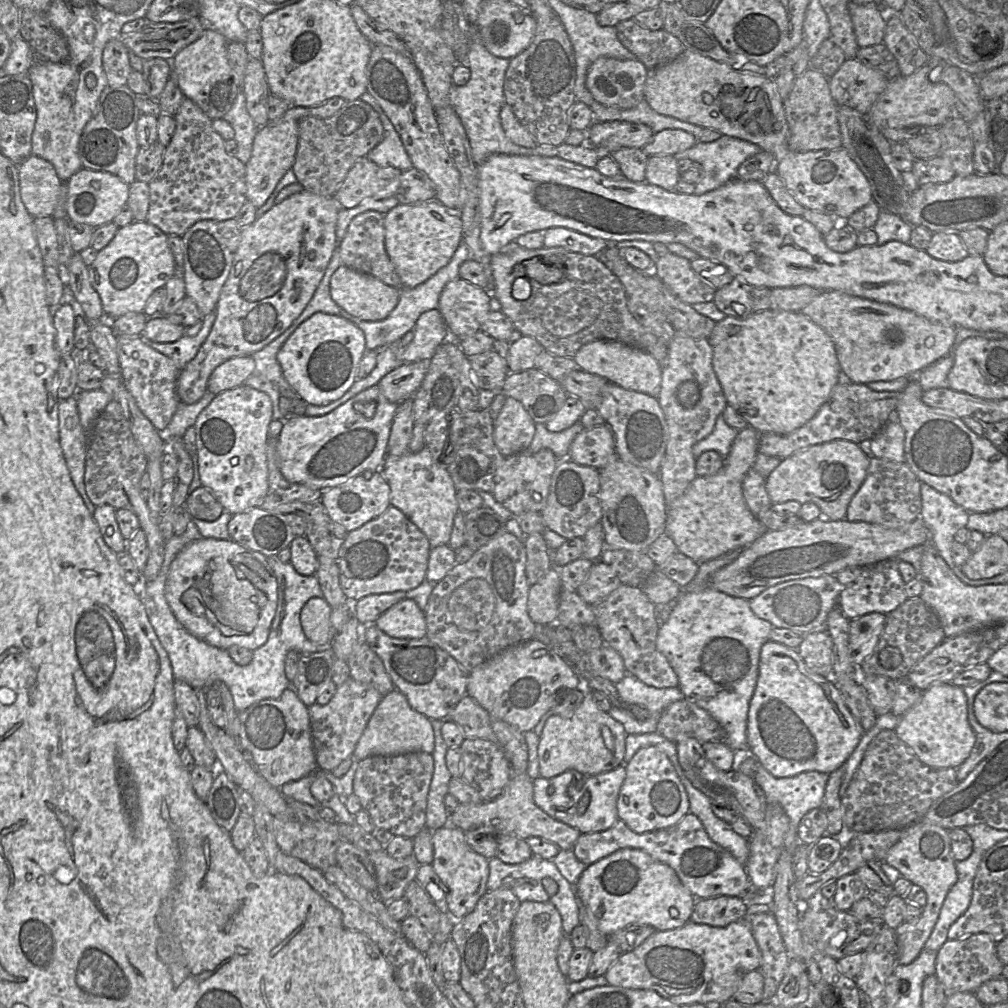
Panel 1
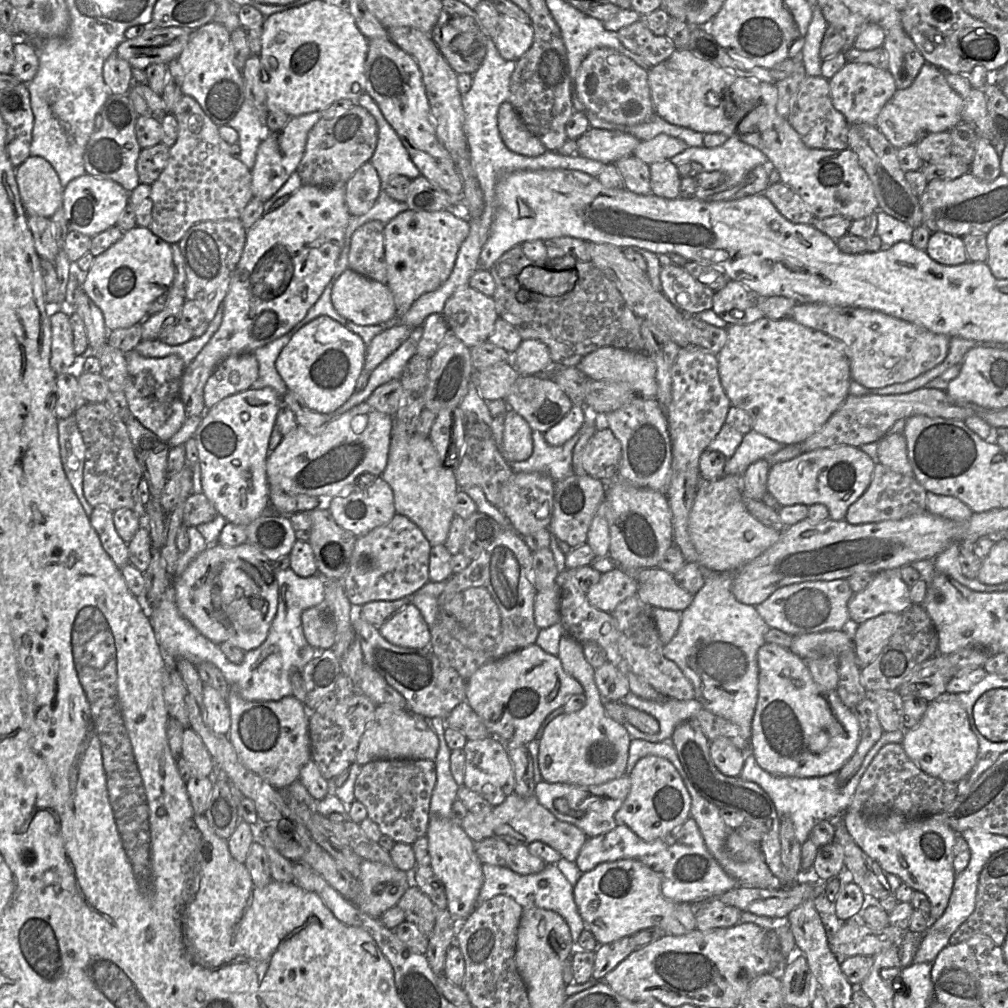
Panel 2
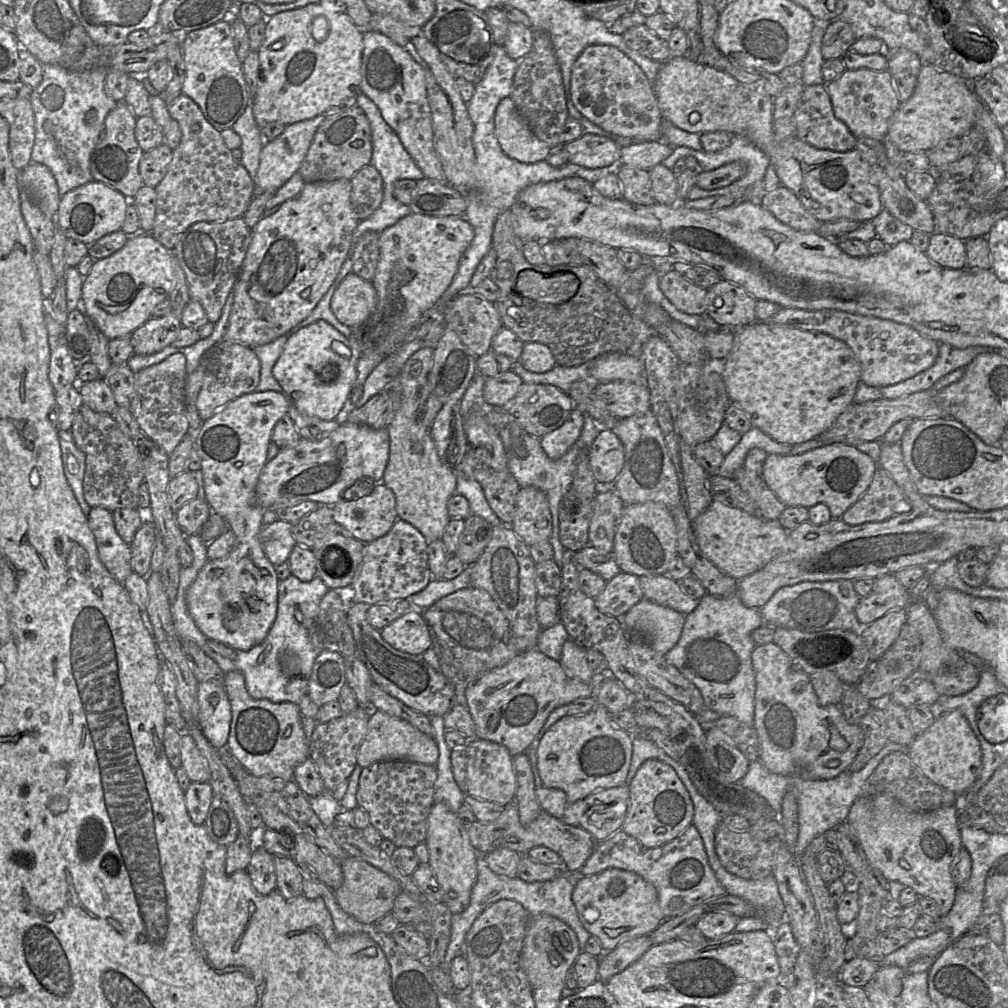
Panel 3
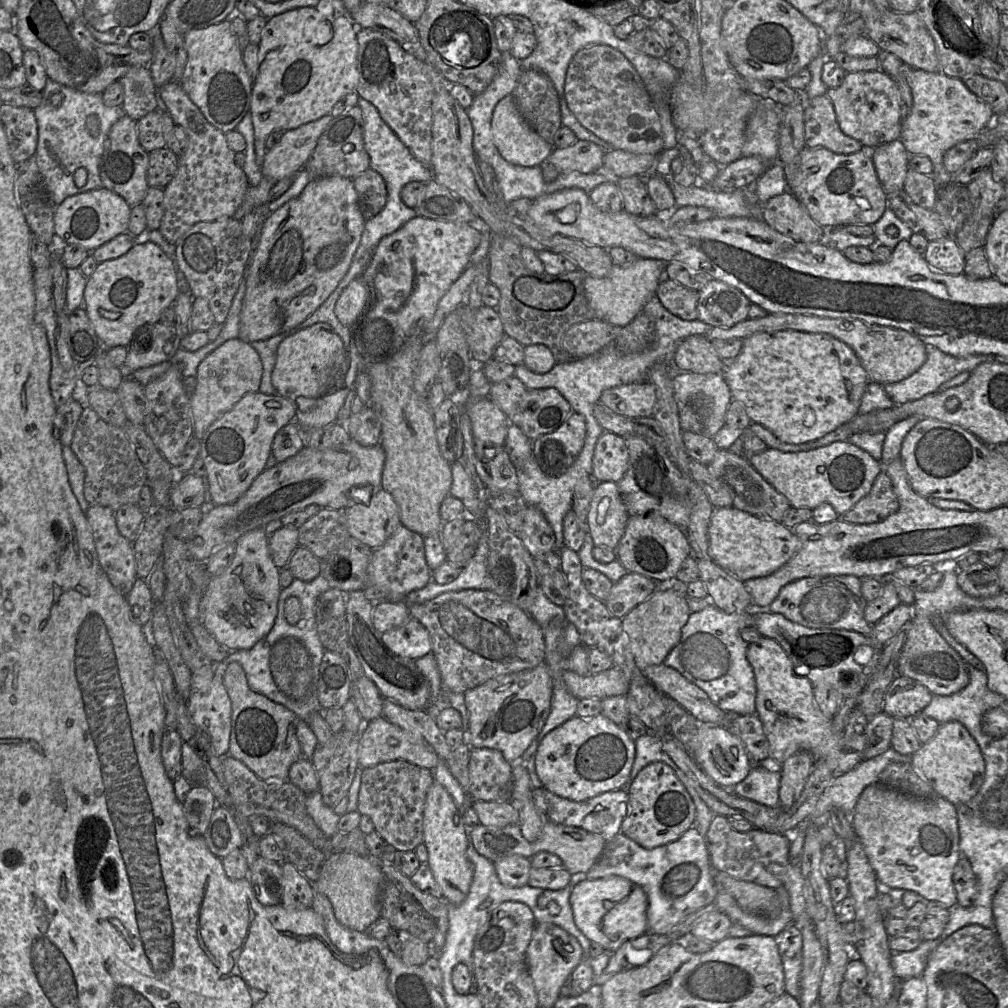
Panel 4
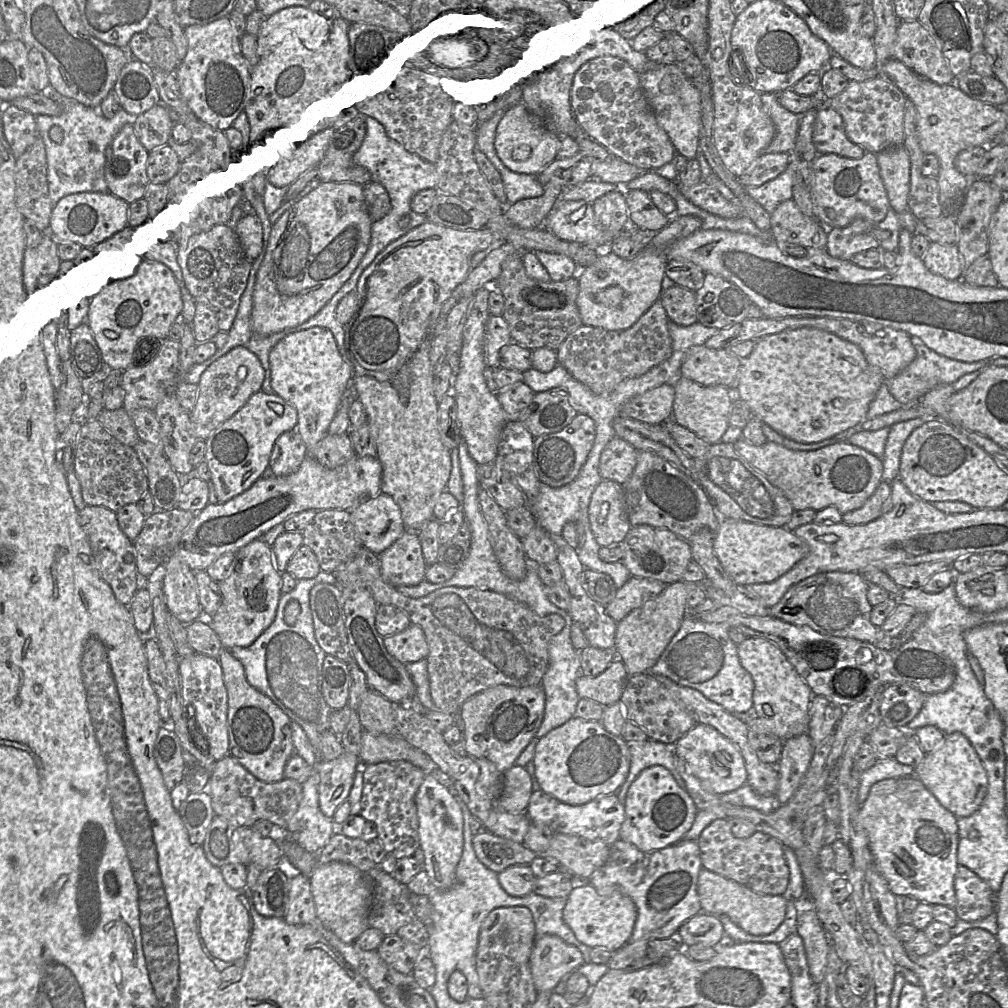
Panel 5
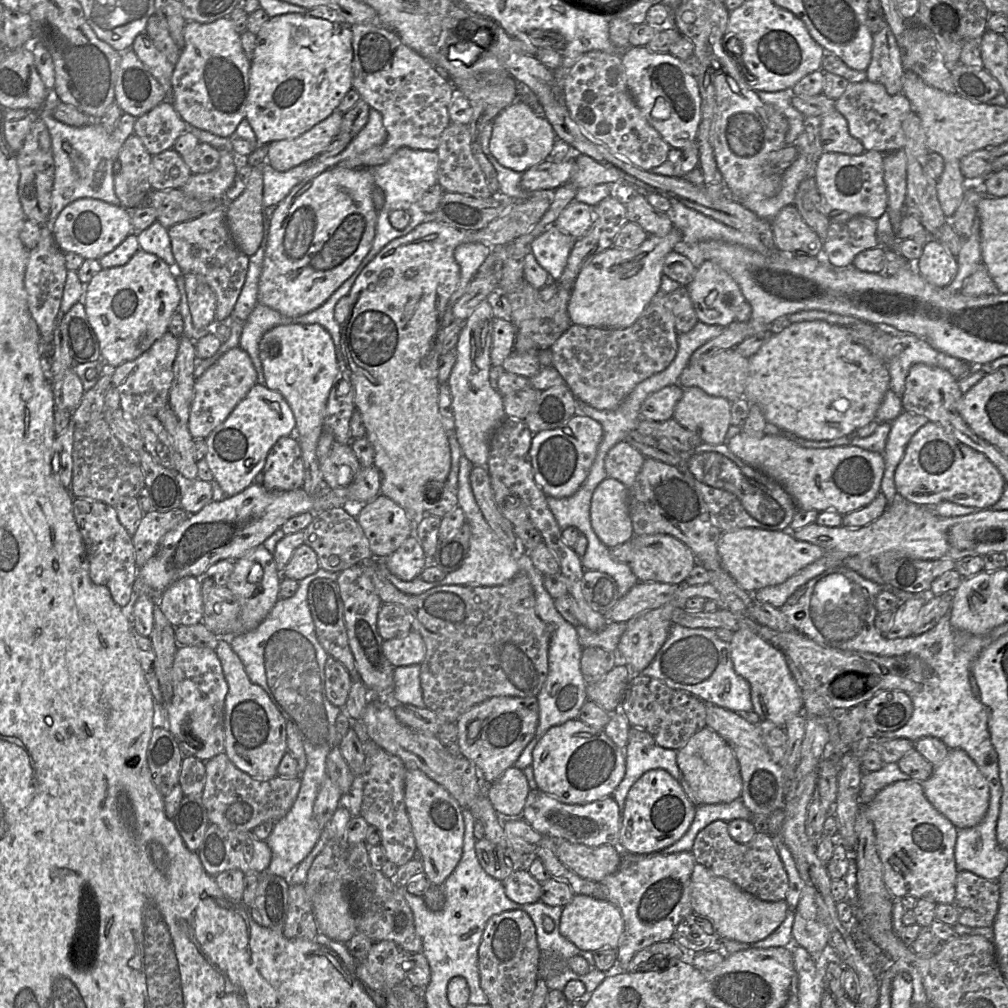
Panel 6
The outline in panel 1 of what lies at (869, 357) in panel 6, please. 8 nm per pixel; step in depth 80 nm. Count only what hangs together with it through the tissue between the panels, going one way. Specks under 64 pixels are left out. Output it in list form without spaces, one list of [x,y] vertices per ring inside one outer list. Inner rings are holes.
[[[768,309],[745,319],[726,316],[708,338],[713,350],[712,366],[727,404],[759,433],[788,434],[807,423],[839,383],[841,373],[830,336],[801,312]]]

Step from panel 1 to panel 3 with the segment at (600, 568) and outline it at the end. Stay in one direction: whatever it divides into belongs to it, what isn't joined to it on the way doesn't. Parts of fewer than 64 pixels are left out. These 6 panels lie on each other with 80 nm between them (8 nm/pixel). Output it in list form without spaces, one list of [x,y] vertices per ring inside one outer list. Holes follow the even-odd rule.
[[[621,571],[607,582],[605,589],[594,601],[602,613],[623,619],[623,616],[643,599],[639,577]]]

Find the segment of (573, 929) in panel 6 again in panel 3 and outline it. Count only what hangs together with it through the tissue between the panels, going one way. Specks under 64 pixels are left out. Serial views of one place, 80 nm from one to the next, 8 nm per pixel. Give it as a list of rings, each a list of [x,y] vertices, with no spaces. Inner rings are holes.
[[[616,868],[574,881],[572,901],[578,917],[588,933],[595,937],[604,952],[640,936],[648,936],[666,919],[660,908],[655,887],[641,876]]]

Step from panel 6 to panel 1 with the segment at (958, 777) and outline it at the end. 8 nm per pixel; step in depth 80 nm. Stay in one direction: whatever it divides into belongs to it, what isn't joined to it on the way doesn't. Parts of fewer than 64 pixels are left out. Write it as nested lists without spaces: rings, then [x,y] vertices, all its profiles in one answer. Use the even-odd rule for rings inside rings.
[[[952,682],[934,684],[923,691],[919,701],[899,718],[894,731],[923,764],[933,769],[957,769],[976,741],[967,717],[964,690]]]

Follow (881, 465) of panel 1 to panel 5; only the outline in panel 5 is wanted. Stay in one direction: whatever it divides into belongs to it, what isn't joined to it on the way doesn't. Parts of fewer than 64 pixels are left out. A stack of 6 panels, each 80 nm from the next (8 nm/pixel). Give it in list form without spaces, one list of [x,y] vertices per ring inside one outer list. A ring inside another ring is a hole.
[[[881,481],[874,494],[864,505],[842,516],[842,522],[847,525],[862,525],[870,523],[891,510],[891,484]]]

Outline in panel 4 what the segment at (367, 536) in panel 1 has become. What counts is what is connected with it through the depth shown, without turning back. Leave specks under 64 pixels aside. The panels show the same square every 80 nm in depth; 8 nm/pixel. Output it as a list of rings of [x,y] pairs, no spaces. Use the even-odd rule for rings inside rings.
[[[400,525],[381,547],[374,549],[368,575],[370,586],[364,593],[373,602],[405,601],[408,593],[422,589],[432,580],[425,559],[424,537]]]

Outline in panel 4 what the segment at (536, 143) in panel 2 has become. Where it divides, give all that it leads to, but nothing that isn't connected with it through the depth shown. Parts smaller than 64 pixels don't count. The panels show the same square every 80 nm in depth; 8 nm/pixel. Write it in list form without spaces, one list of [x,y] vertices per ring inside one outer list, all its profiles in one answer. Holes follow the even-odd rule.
[[[512,94],[500,100],[494,109],[492,136],[501,156],[514,165],[540,166],[553,151],[553,144],[544,140],[523,118]]]

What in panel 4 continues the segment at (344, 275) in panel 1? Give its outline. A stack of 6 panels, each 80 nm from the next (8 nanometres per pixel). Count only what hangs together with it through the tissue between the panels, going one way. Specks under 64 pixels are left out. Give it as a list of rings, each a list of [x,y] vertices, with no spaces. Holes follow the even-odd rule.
[[[362,277],[352,280],[338,298],[334,313],[338,320],[347,327],[352,327],[362,314],[368,292]]]

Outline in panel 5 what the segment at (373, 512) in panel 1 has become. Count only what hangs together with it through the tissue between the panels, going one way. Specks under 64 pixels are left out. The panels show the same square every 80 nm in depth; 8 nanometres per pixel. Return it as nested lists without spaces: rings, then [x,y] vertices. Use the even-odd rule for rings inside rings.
[[[382,492],[357,504],[350,512],[363,546],[376,555],[389,548],[407,530],[400,507]]]

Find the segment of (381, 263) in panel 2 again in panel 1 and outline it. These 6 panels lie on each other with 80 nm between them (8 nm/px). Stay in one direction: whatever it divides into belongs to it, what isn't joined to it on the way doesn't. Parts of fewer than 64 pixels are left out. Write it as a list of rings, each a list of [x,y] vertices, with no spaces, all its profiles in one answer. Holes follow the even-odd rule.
[[[366,211],[354,217],[345,236],[338,244],[338,250],[342,265],[372,275],[383,283],[399,289],[401,287],[400,277],[385,248],[384,215],[376,211]]]

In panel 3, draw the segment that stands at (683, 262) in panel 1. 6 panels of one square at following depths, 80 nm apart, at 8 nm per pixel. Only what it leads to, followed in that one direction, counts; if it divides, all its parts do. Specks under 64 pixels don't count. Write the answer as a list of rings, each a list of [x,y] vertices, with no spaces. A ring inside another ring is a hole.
[[[675,270],[660,278],[664,296],[681,312],[702,315],[707,308],[707,289],[694,285]]]

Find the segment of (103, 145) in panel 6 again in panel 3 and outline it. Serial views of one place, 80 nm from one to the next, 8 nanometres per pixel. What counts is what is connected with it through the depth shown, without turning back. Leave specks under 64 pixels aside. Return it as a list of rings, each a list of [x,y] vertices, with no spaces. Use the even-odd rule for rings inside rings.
[[[44,64],[40,84],[29,98],[35,118],[35,142],[31,159],[47,166],[54,175],[60,196],[93,181],[90,158],[104,131],[104,121],[117,102],[104,91],[109,69],[67,70],[56,64]]]

